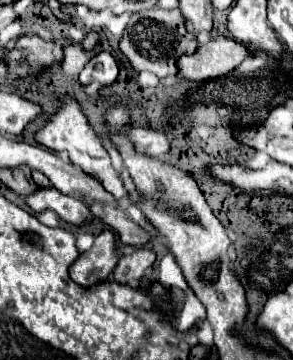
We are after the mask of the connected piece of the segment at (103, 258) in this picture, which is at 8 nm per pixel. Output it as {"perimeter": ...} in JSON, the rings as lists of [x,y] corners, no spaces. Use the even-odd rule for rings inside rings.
{"perimeter":[[[102,231],[92,249],[82,253],[70,267],[70,277],[82,285],[92,287],[94,283],[102,283],[108,279],[112,269],[116,267],[116,247],[112,231]]]}

